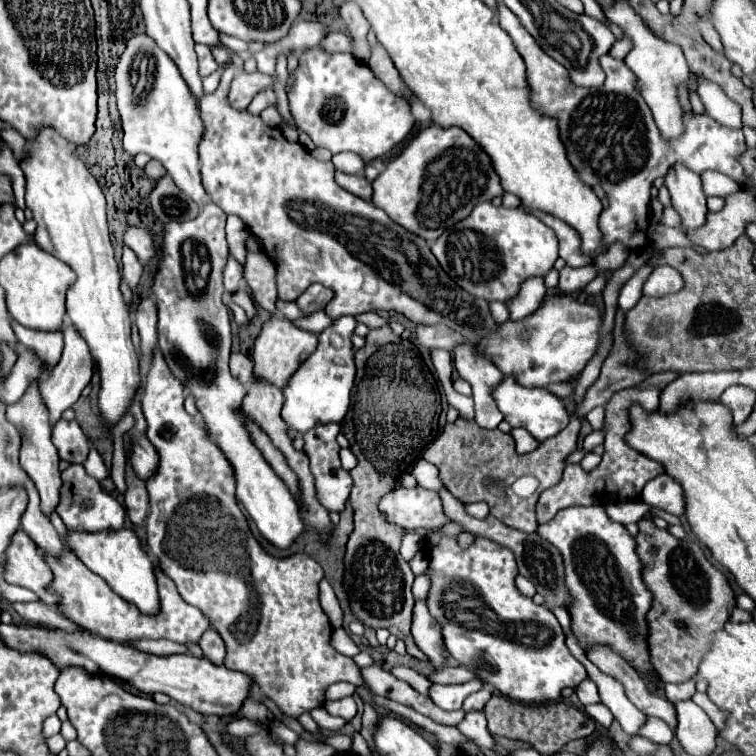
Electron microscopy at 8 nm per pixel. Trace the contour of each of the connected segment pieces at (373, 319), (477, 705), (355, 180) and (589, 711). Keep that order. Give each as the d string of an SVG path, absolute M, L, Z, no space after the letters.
M363 313L363 315L357 315L357 321L365 323L365 325L367 325L367 327L371 327L371 329L387 325L387 319L385 319L385 317L381 317L379 313Z
M483 687L479 689L477 693L471 693L465 703L463 703L463 711L469 713L469 711L483 711L483 707L487 705L487 701L491 699L491 689L489 687Z
M337 171L337 173L335 173L335 181L337 181L345 191L351 191L353 195L357 195L357 197L361 197L361 199L371 201L373 189L371 189L371 183L369 183L363 175L347 175L347 173Z
M603 704L589 705L584 708L585 713L604 728L609 728L613 722L613 715Z

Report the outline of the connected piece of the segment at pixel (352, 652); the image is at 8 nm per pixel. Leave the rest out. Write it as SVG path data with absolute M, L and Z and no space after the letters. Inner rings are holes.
M335 629L335 631L333 631L333 637L331 637L331 643L333 643L333 647L335 647L339 653L343 653L343 655L347 655L347 657L355 657L355 655L359 653L359 647L351 641L351 637L347 635L345 629Z

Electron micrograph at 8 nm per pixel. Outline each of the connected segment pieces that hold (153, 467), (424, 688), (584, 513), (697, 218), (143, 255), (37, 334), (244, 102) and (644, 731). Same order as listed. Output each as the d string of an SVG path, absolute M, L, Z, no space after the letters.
M145 435L135 437L135 445L133 445L133 453L131 453L131 465L135 469L135 475L141 481L151 479L159 467L159 455Z
M393 667L391 673L393 673L397 679L407 681L415 691L419 691L419 693L423 693L423 695L429 693L431 683L429 683L423 675L419 675L415 669L409 669L409 667Z
M591 505L591 507L567 507L559 511L549 523L539 525L537 535L555 545L561 551L563 565L565 565L565 587L573 599L573 603L567 607L571 617L571 631L579 643L579 647L587 653L591 645L607 645L611 651L619 653L637 673L657 683L657 671L649 657L649 643L647 643L647 611L651 609L651 591L643 583L641 577L641 559L637 555L637 543L635 537L629 535L629 531L623 525L617 525L609 519L603 505Z
M683 165L671 169L665 175L665 187L671 193L671 207L681 217L681 227L685 233L703 227L707 205L705 195L701 191L701 179L697 173L683 169Z
M129 227L123 235L123 243L135 251L141 263L147 263L151 257L155 257L155 245L149 231L141 227Z
M15 321L11 323L13 323L19 343L27 349L35 349L35 353L39 353L43 361L47 361L47 371L53 369L55 361L59 361L61 351L63 351L63 333L59 329L57 331L37 331L37 329L27 329Z
M239 73L235 75L233 83L231 83L231 93L229 93L229 101L235 109L245 109L253 97L269 87L273 87L275 83L275 75L267 77L263 73Z
M647 719L647 723L641 727L641 731L639 731L639 735L643 735L643 737L647 737L647 739L651 739L651 741L655 741L655 743L663 743L663 745L667 745L667 743L671 743L671 739L675 737L675 733L671 733L671 729L669 729L669 725L665 723L665 721L659 721L659 719Z

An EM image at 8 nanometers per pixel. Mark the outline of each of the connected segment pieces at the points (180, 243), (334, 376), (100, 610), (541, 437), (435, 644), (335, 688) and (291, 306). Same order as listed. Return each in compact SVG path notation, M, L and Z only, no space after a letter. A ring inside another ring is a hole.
M207 203L191 221L171 221L165 225L161 241L161 261L151 283L151 297L157 305L159 351L171 373L195 397L203 423L213 443L231 463L237 481L237 499L257 523L261 535L279 549L287 549L303 531L299 505L285 481L273 471L263 453L255 447L241 415L245 385L229 373L231 325L229 311L221 301L223 267L229 257L225 239L227 215L215 203Z
M345 315L333 321L327 329L319 333L319 345L317 351L299 365L299 369L293 373L285 393L285 407L283 407L283 419L293 425L295 431L305 433L315 425L325 423L343 423L349 401L351 401L351 389L355 381L355 361L353 361L353 343L351 335L355 331L355 317Z
M67 551L67 561L63 561L63 565L55 565L55 561L47 561L47 563L55 575L53 583L51 583L51 591L61 597L59 611L63 615L67 615L69 619L73 619L77 625L81 625L83 629L97 633L103 639L113 639L117 643L129 643L129 641L147 637L147 639L169 639L175 643L189 643L189 641L197 643L199 637L203 635L203 631L209 629L207 617L203 617L203 613L199 613L199 609L195 609L193 605L187 605L179 597L175 583L171 579L167 579L167 575L161 571L155 571L157 583L159 583L161 613L151 617L151 615L139 615L135 611L135 605L125 603L121 597L117 597L111 591L111 587L99 575L91 573L79 561L79 557L75 557L71 551Z
M505 377L503 385L499 385L495 391L495 403L511 427L527 429L539 443L563 431L569 423L569 413L561 399L551 395L547 389L521 389L521 385L517 381L511 381L511 377Z
M425 601L415 603L411 633L413 633L415 643L419 645L419 649L423 649L423 653L429 657L431 665L435 669L443 669L445 649L439 645L441 629L439 629L439 623L429 615L429 609L427 609Z
M335 683L327 689L327 699L343 699L343 697L351 697L355 693L355 685L351 683Z
M277 299L275 307L277 307L277 313L283 313L283 317L287 317L287 319L299 319L299 317L304 317L304 315L299 313L299 307L295 305L295 302L287 302Z

